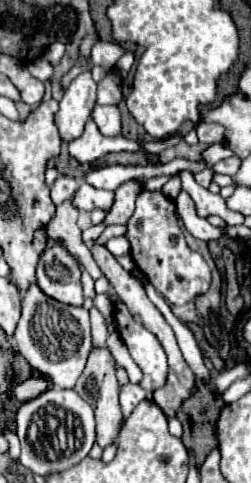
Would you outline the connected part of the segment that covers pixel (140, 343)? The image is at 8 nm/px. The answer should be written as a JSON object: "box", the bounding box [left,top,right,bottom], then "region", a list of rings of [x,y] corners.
{"box":[108,291,166,391],"region":[[[114,291],[108,293],[110,301],[114,303],[114,319],[116,327],[134,359],[134,363],[142,369],[142,381],[140,387],[146,391],[156,391],[166,383],[166,353],[162,351],[162,345],[158,343],[158,337],[140,323],[134,321],[126,305],[118,299]]]}

